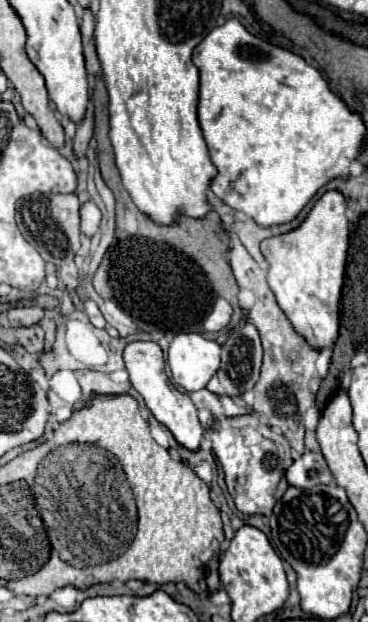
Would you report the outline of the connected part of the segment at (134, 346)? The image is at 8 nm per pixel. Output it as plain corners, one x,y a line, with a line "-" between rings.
131,341
123,351
123,361
125,361
127,373
129,373
131,385
145,399
145,405
151,409
155,419
159,423
167,425
169,431
175,435
175,439
183,447
197,451
201,445
201,437
203,437
203,429
201,429
201,423
197,419
197,409
195,409
189,393
179,391
171,383
171,379
165,375
165,361
163,361
161,347
155,341

